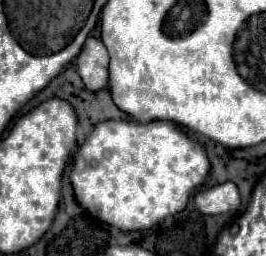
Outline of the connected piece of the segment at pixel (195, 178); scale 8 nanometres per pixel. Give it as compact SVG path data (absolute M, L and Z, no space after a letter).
M106 120L94 126L92 134L80 146L76 170L70 172L76 200L92 216L122 230L148 230L162 222L166 216L178 214L186 208L190 194L204 182L210 170L210 160L204 148L190 140L176 124L166 120L154 120L140 124L134 120Z

